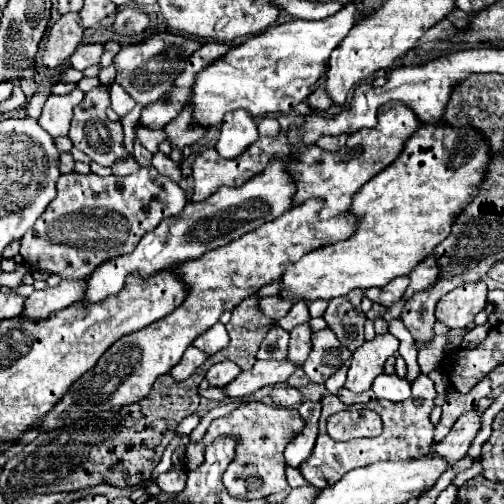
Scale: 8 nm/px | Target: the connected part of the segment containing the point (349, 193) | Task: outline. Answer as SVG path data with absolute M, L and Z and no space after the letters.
M388 102L378 110L378 124L368 130L360 130L352 136L348 136L348 142L338 152L324 152L318 146L302 148L300 162L294 164L294 174L298 180L298 192L294 198L294 204L308 198L320 198L324 200L324 208L320 210L320 218L334 218L338 214L346 214L352 206L352 196L378 172L382 172L386 166L390 166L400 152L404 150L404 142L412 132L416 132L422 126L420 118L412 108L408 108L404 102Z

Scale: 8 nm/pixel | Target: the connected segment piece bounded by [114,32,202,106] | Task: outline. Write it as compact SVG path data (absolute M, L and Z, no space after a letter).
M154 34L138 44L128 44L124 46L116 58L114 64L118 68L116 74L116 82L138 102L138 104L150 104L156 102L164 92L170 90L170 86L174 86L176 76L180 76L180 72L184 70L186 58L192 56L192 52L196 52L196 48L200 48L200 40L192 40L192 38L184 38L178 34Z

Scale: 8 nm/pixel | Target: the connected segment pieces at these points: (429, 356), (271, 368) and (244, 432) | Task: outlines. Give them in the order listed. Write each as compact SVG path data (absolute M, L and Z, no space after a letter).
M451 329L445 335L435 335L434 338L418 350L417 362L421 373L428 375L437 369L443 361L443 348L452 336L463 336L462 329Z
M256 360L256 364L250 370L240 372L236 376L236 380L232 380L228 386L224 386L224 392L230 400L246 398L262 386L274 386L274 384L286 382L294 370L296 370L296 366L290 364L288 360L282 360L282 362Z
M250 402L236 410L232 410L224 418L212 420L206 436L198 444L188 444L188 456L186 456L186 470L196 470L200 466L200 460L204 460L204 448L212 444L218 436L236 436L240 442L236 446L236 456L228 464L228 470L224 472L224 486L232 498L240 500L252 500L252 498L266 498L274 492L284 490L286 476L284 476L284 448L286 444L300 434L304 428L304 420L300 418L298 410L294 408L276 408L266 406L262 402Z

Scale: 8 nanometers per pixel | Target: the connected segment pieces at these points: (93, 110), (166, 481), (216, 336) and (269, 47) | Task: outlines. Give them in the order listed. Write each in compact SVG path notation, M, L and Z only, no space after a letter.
M98 86L92 88L90 92L86 92L84 100L74 108L74 116L72 116L72 124L70 124L70 140L74 144L74 148L82 150L84 154L88 154L96 164L100 166L114 166L118 160L128 158L130 154L124 148L124 132L122 132L122 124L120 122L110 122L106 118L106 108L110 106L110 96L108 92Z
M171 469L156 479L156 484L162 492L176 496L186 487L187 473L183 470Z
M222 322L214 324L208 332L204 332L198 340L194 340L194 346L208 352L208 354L216 354L220 348L228 346L228 332L226 326Z
M352 2L344 6L340 12L334 16L328 16L324 20L292 20L280 26L270 26L262 34L248 38L244 44L232 48L224 58L216 60L208 68L204 68L196 76L196 84L192 88L190 96L190 106L194 106L194 120L200 122L202 126L210 128L222 122L226 112L232 110L246 110L254 118L264 116L268 112L292 112L300 102L304 102L316 88L324 86L324 72L328 66L330 52L346 38L350 28L356 22L358 16L358 2Z

